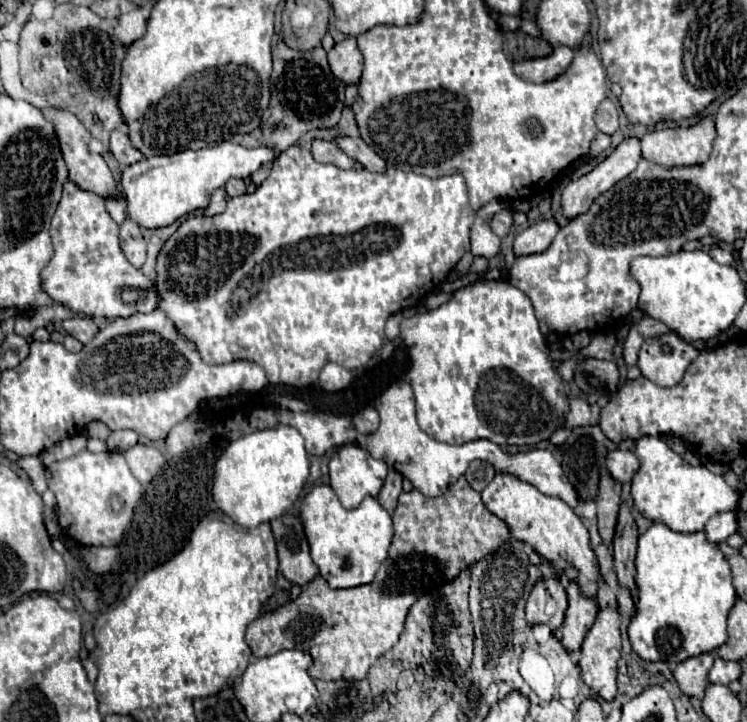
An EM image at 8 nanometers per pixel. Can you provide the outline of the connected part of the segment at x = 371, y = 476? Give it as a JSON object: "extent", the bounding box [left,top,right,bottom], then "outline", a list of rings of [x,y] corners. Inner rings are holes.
{"extent":[329,444,387,510],"outline":[[[345,444],[333,454],[333,458],[329,462],[329,476],[331,476],[331,488],[339,496],[341,504],[347,510],[351,510],[351,508],[359,506],[365,496],[379,494],[383,480],[387,476],[387,464],[383,460],[373,458],[365,448],[361,448],[357,444]]]}

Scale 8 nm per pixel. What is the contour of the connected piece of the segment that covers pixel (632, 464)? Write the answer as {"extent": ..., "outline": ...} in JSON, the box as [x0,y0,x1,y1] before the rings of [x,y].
{"extent":[603,450,639,482],"outline":[[[611,450],[605,454],[603,470],[607,470],[617,482],[631,482],[637,468],[639,460],[631,450]]]}

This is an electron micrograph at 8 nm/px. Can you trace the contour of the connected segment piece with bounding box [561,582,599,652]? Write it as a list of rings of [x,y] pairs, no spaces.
[[[575,582],[567,586],[567,600],[569,600],[569,608],[565,612],[561,642],[567,652],[575,652],[581,648],[581,642],[587,636],[589,628],[593,626],[599,608],[595,600],[585,600],[579,594],[579,586]]]

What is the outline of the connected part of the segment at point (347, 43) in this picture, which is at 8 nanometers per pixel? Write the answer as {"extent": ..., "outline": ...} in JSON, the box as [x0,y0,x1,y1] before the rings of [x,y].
{"extent":[329,38,363,84],"outline":[[[345,38],[329,50],[331,72],[345,84],[357,84],[363,70],[363,56],[355,38]]]}

